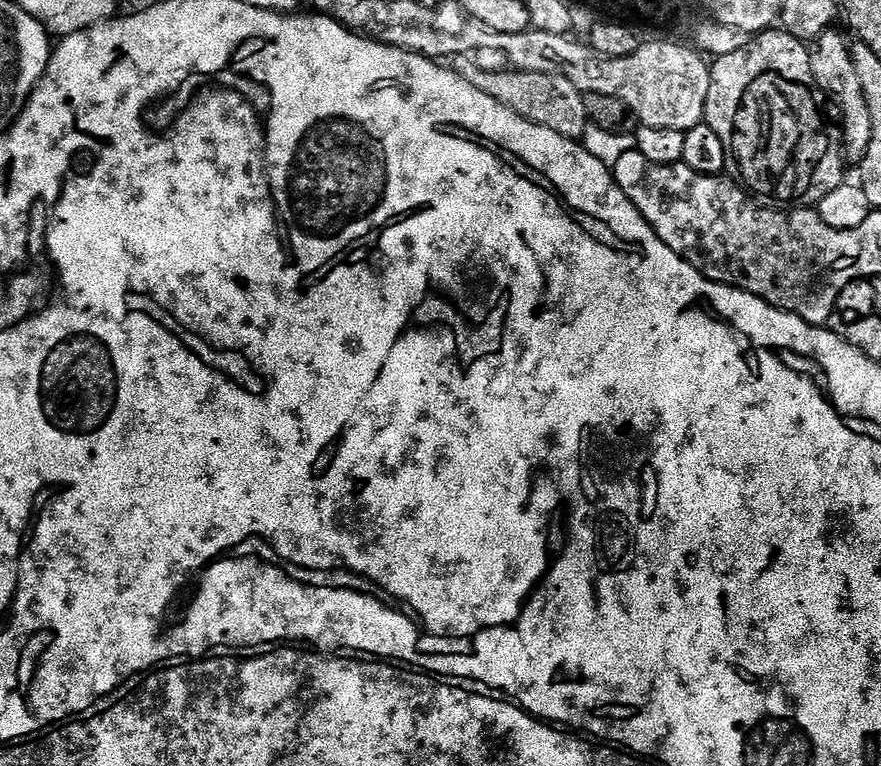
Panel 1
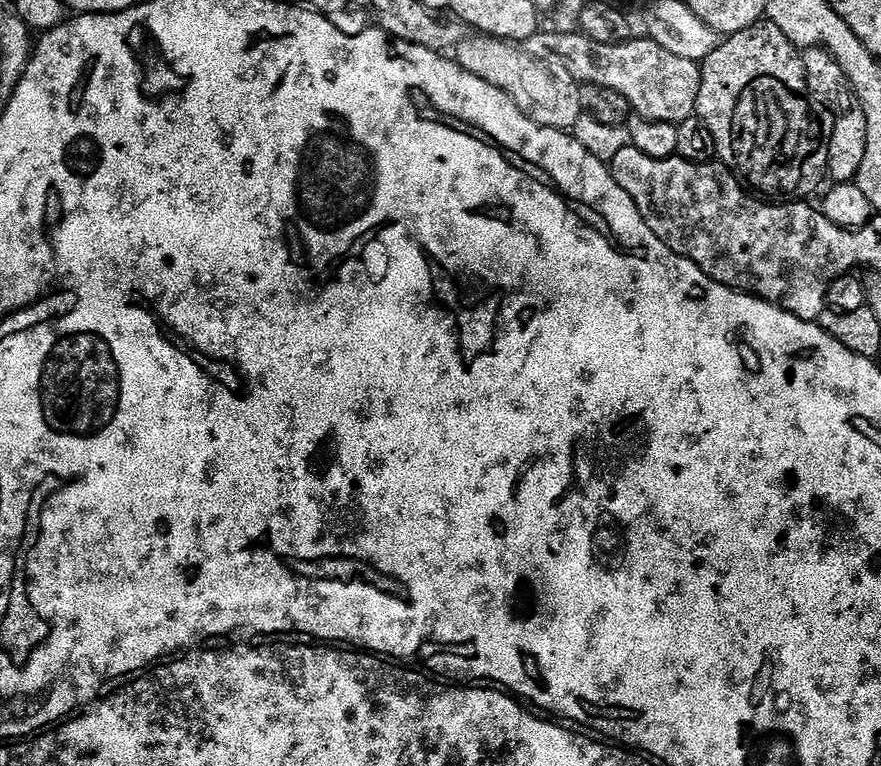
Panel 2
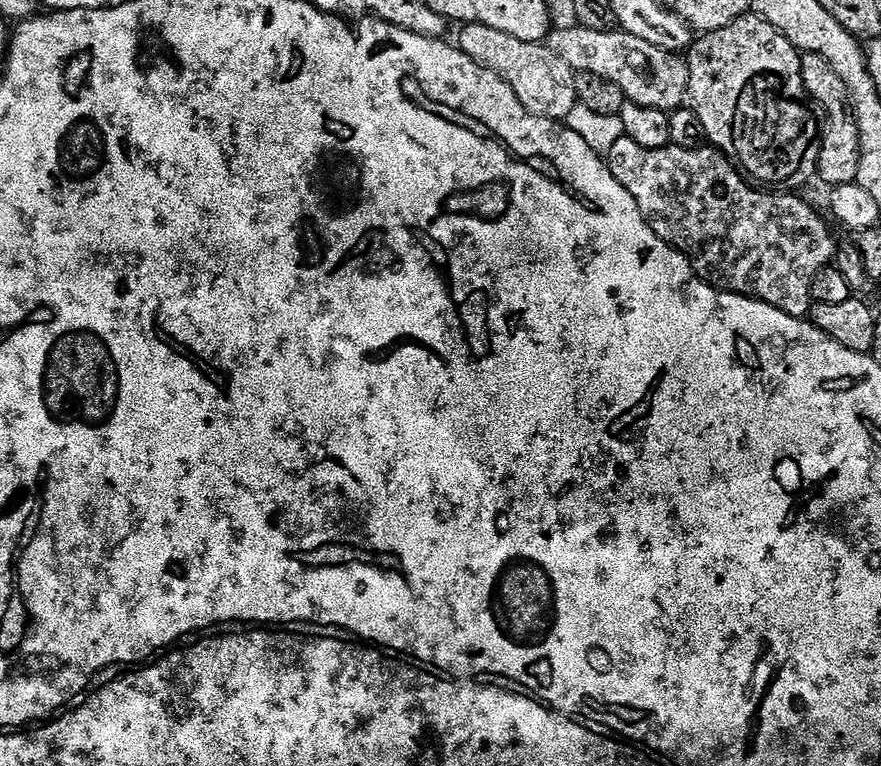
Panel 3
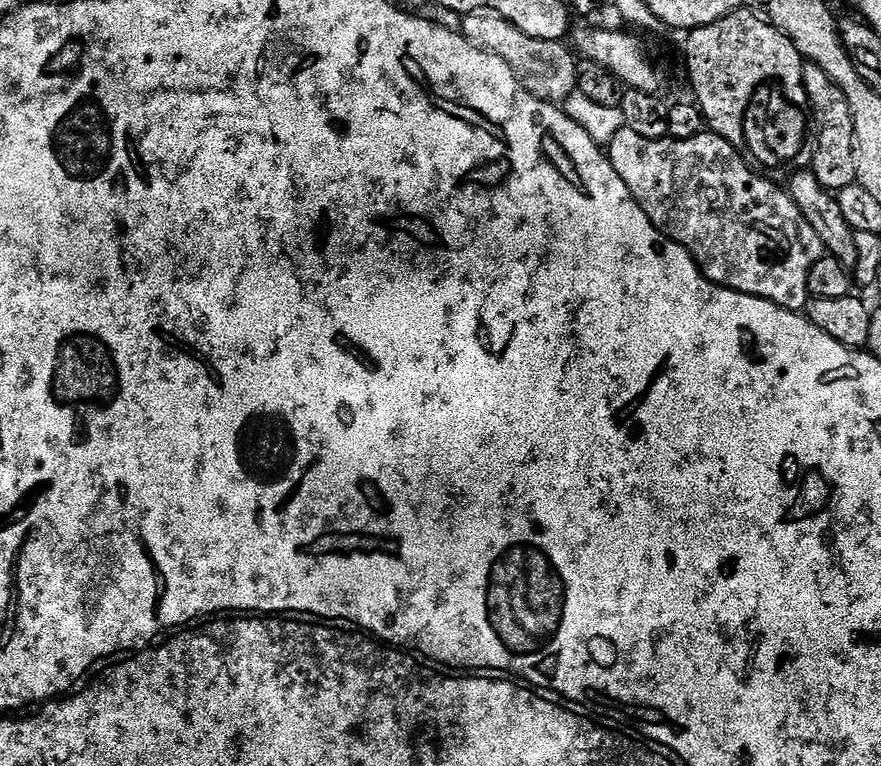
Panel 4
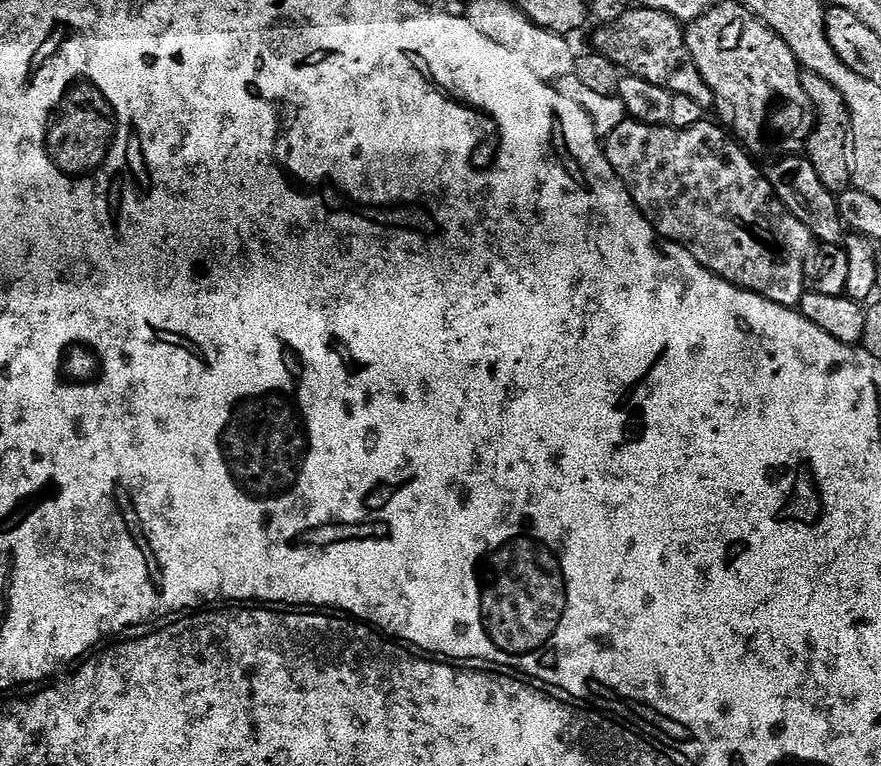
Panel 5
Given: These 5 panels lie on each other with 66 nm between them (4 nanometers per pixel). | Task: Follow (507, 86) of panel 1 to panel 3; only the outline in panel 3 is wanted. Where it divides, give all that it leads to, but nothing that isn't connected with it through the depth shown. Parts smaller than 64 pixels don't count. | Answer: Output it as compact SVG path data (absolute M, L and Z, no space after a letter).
M464 24L461 29L458 47L483 68L497 72L530 114L547 120L567 121L570 110L578 103L576 73L548 49L547 43L522 42L522 38L513 38L511 34L502 34L481 24Z

